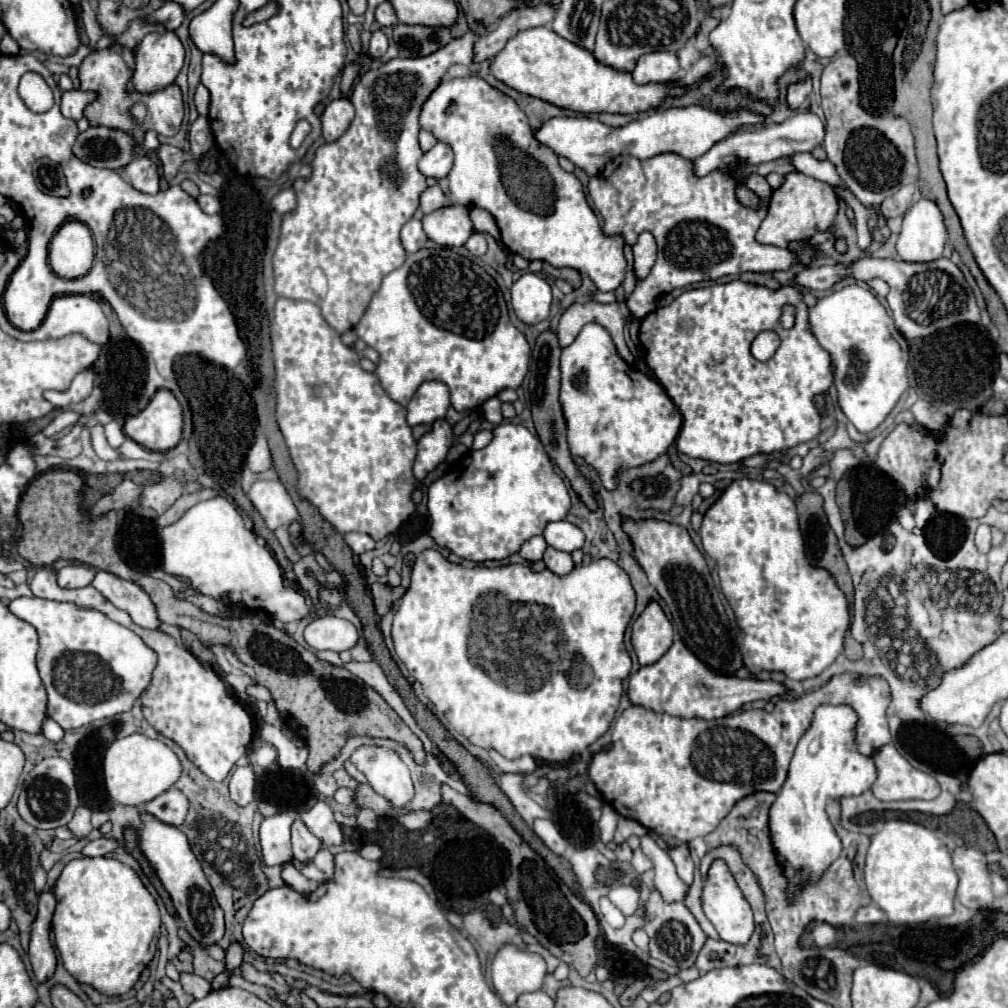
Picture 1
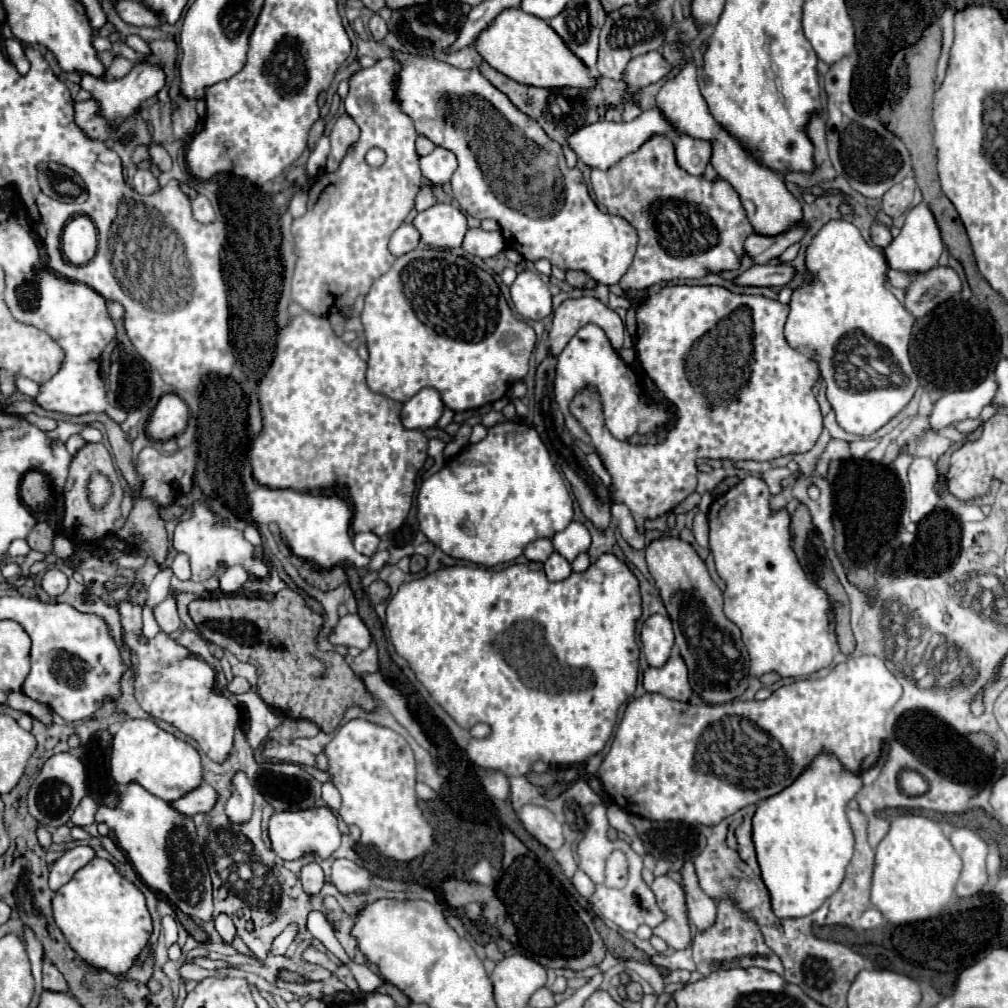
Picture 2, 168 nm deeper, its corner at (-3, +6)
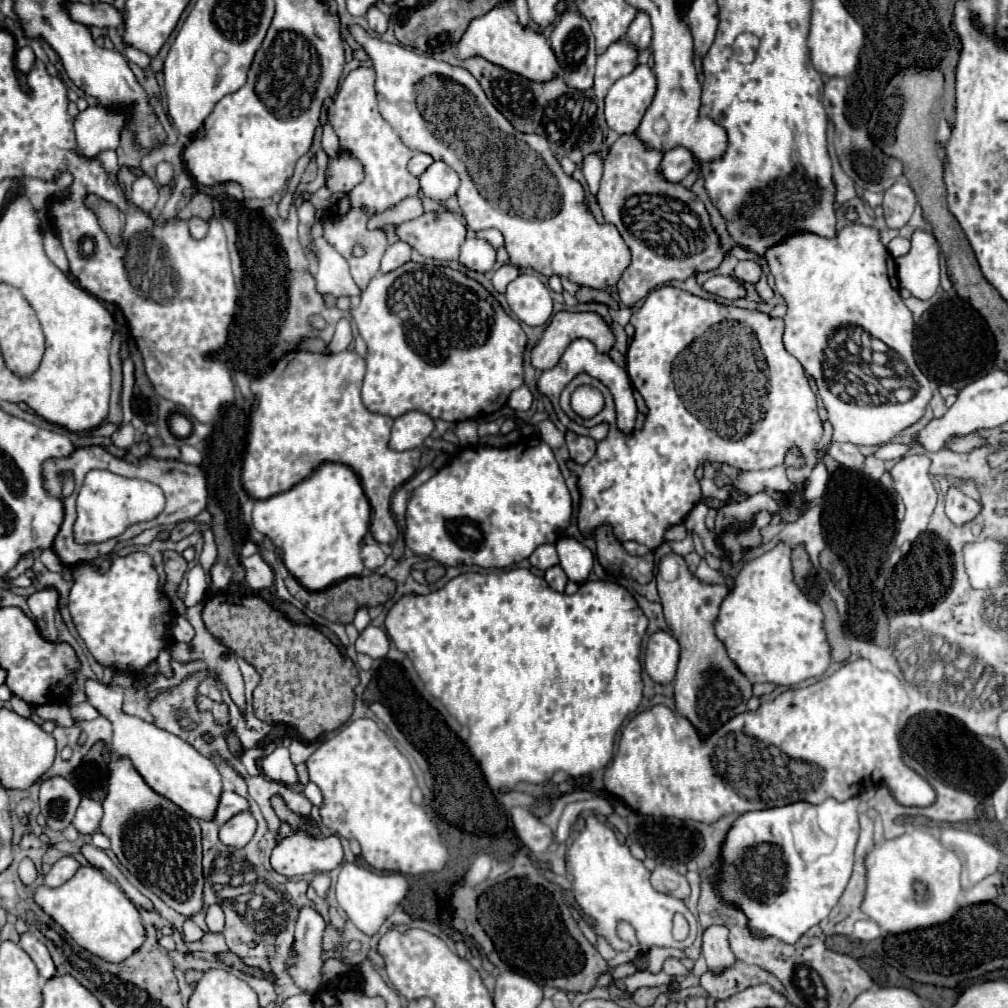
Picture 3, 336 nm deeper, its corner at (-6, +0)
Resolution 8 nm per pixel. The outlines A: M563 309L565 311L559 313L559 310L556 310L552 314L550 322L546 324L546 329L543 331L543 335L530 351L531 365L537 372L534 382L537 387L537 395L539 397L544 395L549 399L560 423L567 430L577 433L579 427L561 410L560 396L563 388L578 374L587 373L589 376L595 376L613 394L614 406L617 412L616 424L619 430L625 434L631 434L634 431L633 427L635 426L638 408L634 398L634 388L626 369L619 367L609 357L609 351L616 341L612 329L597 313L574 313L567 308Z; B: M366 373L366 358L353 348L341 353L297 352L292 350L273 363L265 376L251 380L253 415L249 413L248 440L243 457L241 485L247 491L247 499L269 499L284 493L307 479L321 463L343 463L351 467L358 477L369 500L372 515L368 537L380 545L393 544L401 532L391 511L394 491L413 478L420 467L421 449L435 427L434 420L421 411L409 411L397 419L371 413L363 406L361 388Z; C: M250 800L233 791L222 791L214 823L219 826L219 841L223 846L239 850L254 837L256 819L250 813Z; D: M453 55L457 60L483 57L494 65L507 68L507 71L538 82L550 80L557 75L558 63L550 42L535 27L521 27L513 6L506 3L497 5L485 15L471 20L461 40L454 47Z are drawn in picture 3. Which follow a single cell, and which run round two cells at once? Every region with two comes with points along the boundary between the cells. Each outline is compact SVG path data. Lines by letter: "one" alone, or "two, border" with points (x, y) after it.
A: two, border (608, 354), (598, 352), (586, 338), (577, 338), (564, 349), (553, 366), (537, 373)
B: two, border (394, 419), (389, 431), (387, 445), (393, 450), (401, 451), (411, 448), (420, 450)
C: two, border (248, 811), (235, 814), (219, 827)
D: one

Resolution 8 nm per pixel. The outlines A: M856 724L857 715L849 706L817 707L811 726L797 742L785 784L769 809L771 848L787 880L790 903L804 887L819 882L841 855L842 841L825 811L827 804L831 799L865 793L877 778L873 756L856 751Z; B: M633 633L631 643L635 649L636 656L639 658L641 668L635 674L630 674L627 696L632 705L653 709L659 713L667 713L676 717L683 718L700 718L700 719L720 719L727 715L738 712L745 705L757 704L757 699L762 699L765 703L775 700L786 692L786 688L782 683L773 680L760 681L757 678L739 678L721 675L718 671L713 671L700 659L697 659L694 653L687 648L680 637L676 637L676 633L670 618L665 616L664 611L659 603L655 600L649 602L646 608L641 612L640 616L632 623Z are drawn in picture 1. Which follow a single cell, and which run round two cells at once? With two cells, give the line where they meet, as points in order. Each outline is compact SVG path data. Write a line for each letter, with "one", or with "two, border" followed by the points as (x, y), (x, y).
A: one
B: two, border (675, 636), (673, 642), (657, 660), (651, 664), (641, 666)

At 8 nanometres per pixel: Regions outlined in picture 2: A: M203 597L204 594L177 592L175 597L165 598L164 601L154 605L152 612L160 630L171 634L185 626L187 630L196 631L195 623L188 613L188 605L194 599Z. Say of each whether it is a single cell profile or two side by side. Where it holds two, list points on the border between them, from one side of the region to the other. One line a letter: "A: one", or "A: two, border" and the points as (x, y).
A: two, border (175, 595), (177, 614), (183, 625)

